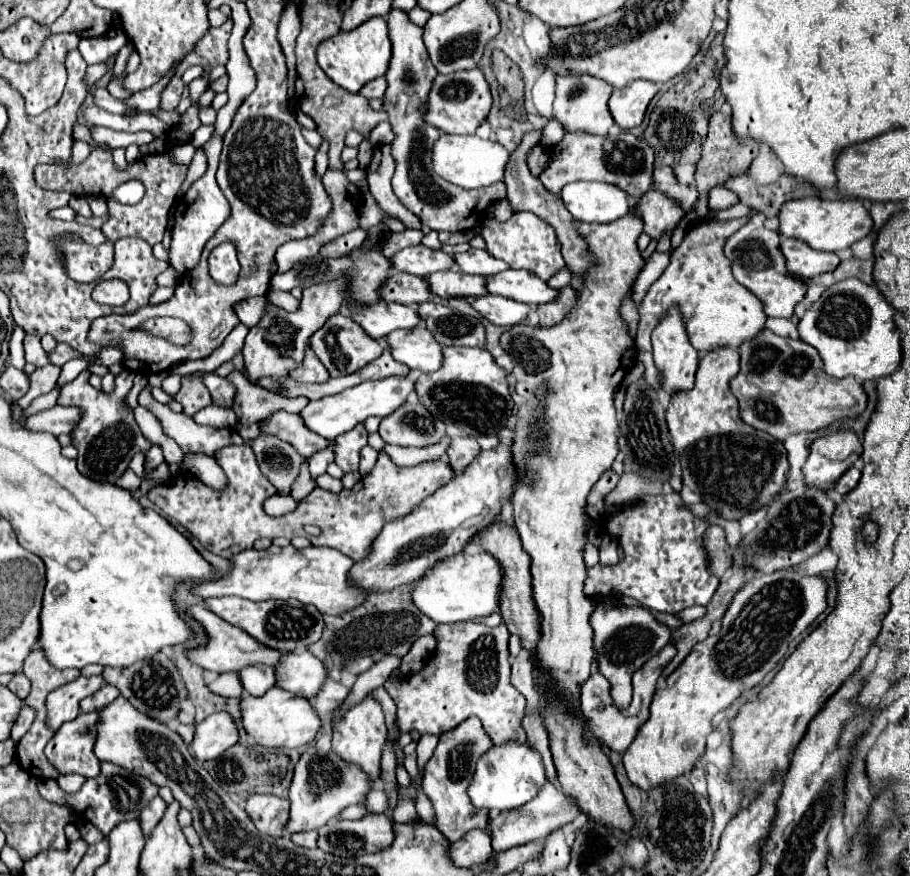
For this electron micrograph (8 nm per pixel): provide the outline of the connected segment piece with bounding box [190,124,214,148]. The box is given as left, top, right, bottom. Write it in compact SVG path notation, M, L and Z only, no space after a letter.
M210 124L210 126L200 126L200 128L196 130L196 134L192 134L190 144L194 144L196 148L200 148L202 144L206 144L206 142L210 140L212 134L214 134L214 124Z

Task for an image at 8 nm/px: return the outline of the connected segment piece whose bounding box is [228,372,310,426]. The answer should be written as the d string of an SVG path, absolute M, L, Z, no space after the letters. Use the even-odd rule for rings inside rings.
M232 372L228 376L228 380L238 388L238 394L234 398L234 412L238 416L238 422L242 426L250 426L258 420L262 420L264 416L268 416L268 412L278 410L288 410L288 412L302 412L304 406L310 402L304 396L298 398L280 398L276 394L270 394L266 388L260 386L252 386L244 374L240 372Z

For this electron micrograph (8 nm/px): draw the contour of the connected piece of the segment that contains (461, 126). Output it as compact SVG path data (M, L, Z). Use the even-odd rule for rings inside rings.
M480 68L438 74L434 78L434 86L426 102L426 120L446 134L474 134L476 128L488 118L490 108L492 108L490 86Z

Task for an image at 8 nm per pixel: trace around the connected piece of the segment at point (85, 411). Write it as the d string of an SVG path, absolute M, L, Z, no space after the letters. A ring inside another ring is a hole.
M84 370L78 374L78 378L74 382L66 384L60 390L58 404L60 406L76 406L82 410L82 418L70 434L72 446L76 446L76 450L78 450L76 462L78 462L80 472L92 480L116 482L124 474L124 470L128 468L132 456L140 450L146 452L150 448L150 442L142 436L132 410L126 408L126 404L122 402L126 392L132 388L134 372L122 370L116 376L116 390L112 394L104 394L104 392L94 390L90 386L88 378L90 378L90 370Z

